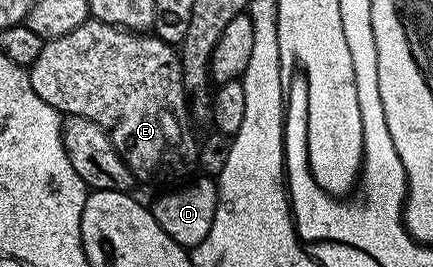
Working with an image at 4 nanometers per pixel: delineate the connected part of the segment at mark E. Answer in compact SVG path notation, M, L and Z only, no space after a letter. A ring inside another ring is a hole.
M90 17L88 22L79 24L79 28L75 28L75 32L67 32L58 38L50 38L45 43L45 47L39 52L39 56L35 59L35 64L27 67L27 73L31 80L31 88L35 88L35 92L43 100L47 100L47 104L51 104L51 108L55 108L63 116L74 114L75 116L87 116L87 120L95 120L95 124L99 124L99 128L103 128L107 132L107 136L111 140L111 144L115 144L115 148L119 152L119 156L123 156L123 160L127 164L127 168L131 168L134 179L145 182L165 182L168 178L177 178L180 174L185 174L195 162L195 138L193 142L193 134L189 131L189 110L185 107L185 97L187 91L183 84L183 72L181 71L181 55L170 43L164 42L162 38L157 37L152 32L138 32L135 30L124 30L121 26L112 26L99 19Z

